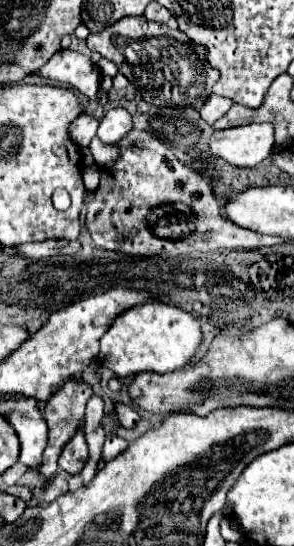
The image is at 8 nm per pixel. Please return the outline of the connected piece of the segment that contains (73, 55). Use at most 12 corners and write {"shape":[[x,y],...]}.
{"shape":[[60,50],[38,74],[94,98],[100,70],[88,56]]}

